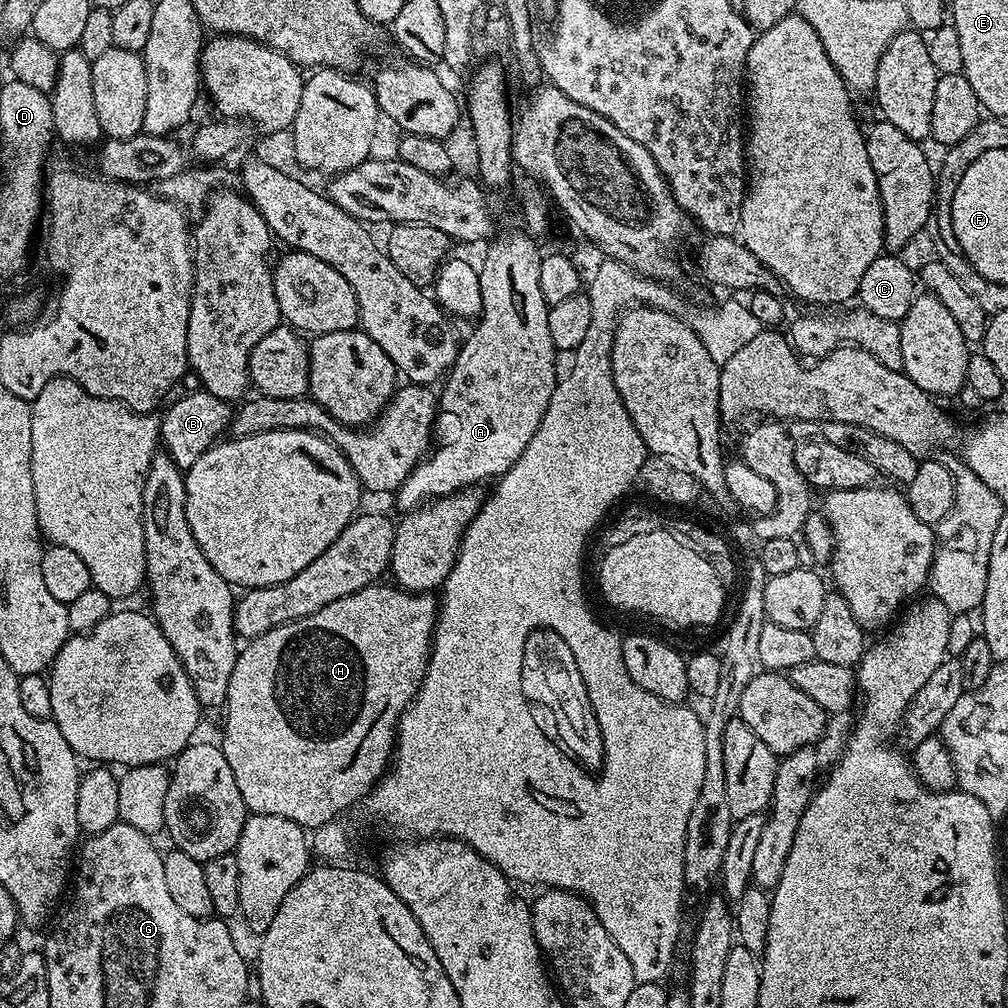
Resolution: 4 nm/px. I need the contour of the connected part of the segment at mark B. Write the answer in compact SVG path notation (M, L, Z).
M203 390L184 392L181 397L181 400L174 401L172 405L169 403L163 409L160 416L160 444L177 468L186 470L194 466L194 462L198 462L198 458L202 458L202 454L206 454L206 450L229 431L234 408L229 401Z

